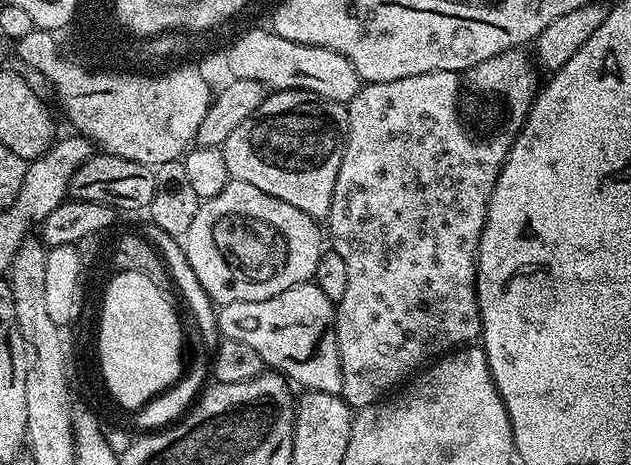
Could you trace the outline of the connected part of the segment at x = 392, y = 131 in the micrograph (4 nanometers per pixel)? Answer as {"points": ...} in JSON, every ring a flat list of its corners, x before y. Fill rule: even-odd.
{"points":[[503,51,469,67,463,75,459,71,431,71,398,81,364,83,346,104,348,130,342,165,338,165,338,178,334,181,326,235,332,238,331,250,346,261,350,273,346,297,335,308,338,357,342,365,340,395,353,409,369,407,399,388,429,361,481,338,476,254,496,178,516,138,504,131,504,139,472,143,460,131,460,79,481,97,495,97,512,107,512,123,508,127,519,133,538,90,537,68,533,56,526,52]]}

